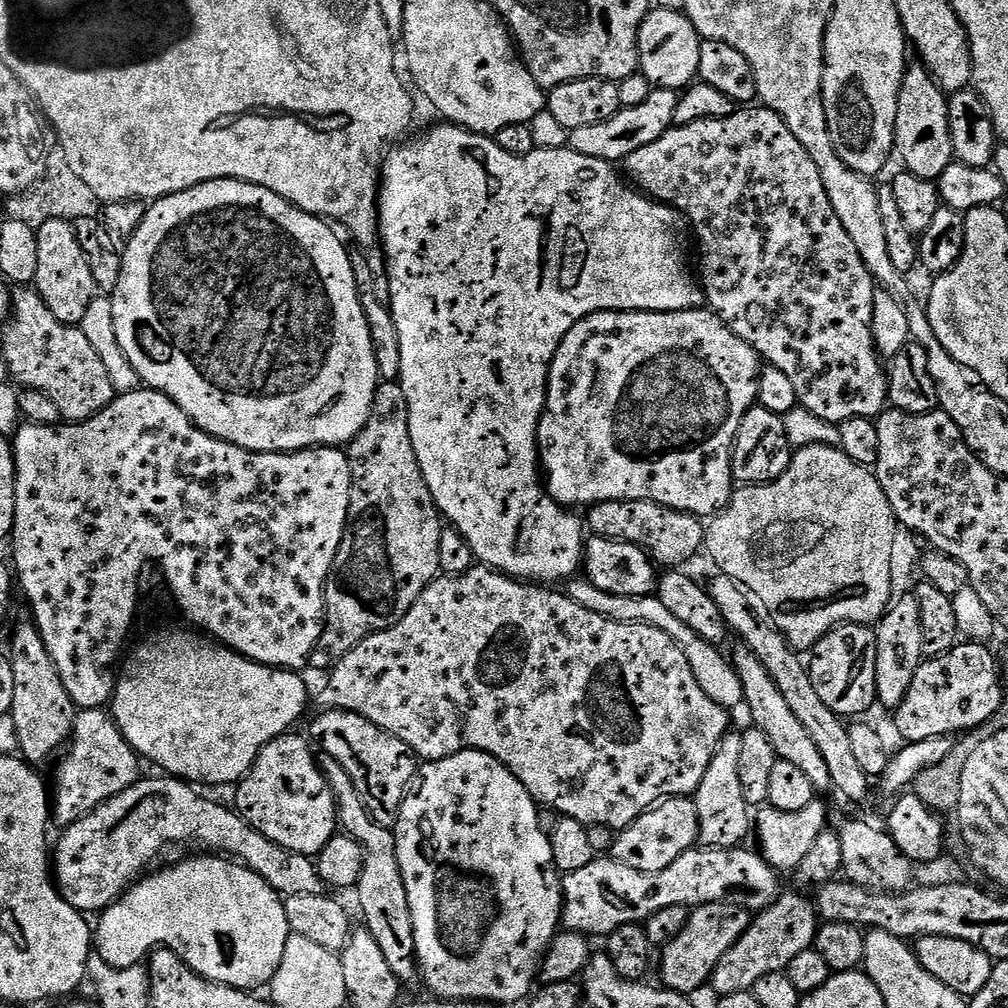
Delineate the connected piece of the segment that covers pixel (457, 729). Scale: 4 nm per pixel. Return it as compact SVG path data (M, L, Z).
M474 566L469 572L464 572L461 576L444 574L435 580L431 580L426 586L426 590L422 590L422 594L414 602L414 606L410 606L410 610L396 625L381 632L375 632L372 636L367 636L359 644L355 644L346 655L341 656L339 660L331 665L332 673L328 676L329 705L332 708L340 708L343 712L353 712L359 716L364 716L370 722L374 722L374 726L378 726L389 732L394 738L406 742L406 746L410 746L412 753L424 762L441 760L459 752L485 752L490 754L498 762L502 762L507 766L514 774L514 778L518 778L518 782L522 782L522 786L526 786L526 790L532 795L537 805L543 806L545 809L547 809L546 807L553 808L554 811L560 812L556 814L561 817L577 820L578 823L585 826L597 824L600 828L623 830L630 827L643 812L656 807L662 800L673 800L675 796L695 797L698 786L702 786L702 780L706 778L706 772L710 770L710 764L716 751L720 748L720 743L724 741L725 736L730 731L730 725L728 725L729 709L723 708L718 702L714 702L708 697L706 690L702 690L702 686L698 686L698 678L694 678L694 670L690 670L690 662L686 662L686 654L682 654L682 650L662 630L658 630L653 624L627 624L626 622L611 620L602 614L594 614L594 610L586 610L586 606L578 606L578 602L574 602L563 591L556 591L560 590L553 590L551 587L541 586L536 582L517 580L511 576L505 576L502 572L496 572L493 568L483 566Z

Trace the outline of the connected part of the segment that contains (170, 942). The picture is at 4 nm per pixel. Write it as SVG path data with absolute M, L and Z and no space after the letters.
M220 854L196 855L200 856L192 856L173 868L153 871L128 889L127 899L136 900L136 905L129 910L129 917L120 920L120 928L125 932L121 950L147 957L157 946L169 948L183 958L190 970L207 980L245 990L260 990L256 988L271 985L292 932L280 893L275 892L257 872L245 868L235 859Z

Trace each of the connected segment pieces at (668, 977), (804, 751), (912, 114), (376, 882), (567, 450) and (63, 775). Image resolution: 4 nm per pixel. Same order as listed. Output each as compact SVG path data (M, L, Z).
M732 903L702 905L691 909L686 926L674 942L663 945L658 956L663 987L670 991L695 994L700 987L712 979L712 971L726 953L740 941L740 936L748 928L750 912Z
M751 654L743 655L734 660L734 667L744 687L746 708L752 711L751 723L762 729L766 738L770 738L779 759L798 766L798 770L802 770L802 774L806 774L806 778L810 778L810 782L817 790L824 790L828 787L831 789L834 784L832 774L826 764L826 758L822 758L814 738L806 732L806 726L802 726L802 722L798 722L798 717L794 715L794 710L790 710L786 698L782 698L782 690L778 690L774 678L768 676L768 672L762 666L759 658Z
M912 66L905 72L896 119L894 152L905 164L903 167L920 179L939 181L940 175L954 163L948 102L945 91L923 66Z
M321 755L318 763L320 769L324 771L324 776L328 779L328 784L332 787L332 792L336 795L336 805L338 807L338 824L347 835L353 836L364 851L364 869L360 875L360 881L356 883L354 895L360 903L360 912L364 915L366 929L382 950L383 957L389 963L391 970L397 976L401 985L420 984L422 977L416 962L416 947L414 946L414 922L410 916L410 902L406 896L406 882L402 882L402 870L398 866L398 854L396 853L396 833L393 829L382 826L368 813L354 782L350 782L350 774L342 770L342 766L334 758Z
M703 307L692 308L688 312L596 312L585 320L579 320L558 346L552 368L548 371L548 399L544 401L538 437L538 459L548 495L565 506L595 506L611 500L649 500L701 518L711 518L722 512L731 502L734 491L733 445L740 434L744 415L757 407L761 373L762 360L756 351L742 338L738 338L738 334L731 332L715 312Z
M81 708L77 711L70 743L63 756L64 761L56 772L56 792L54 788L54 820L60 826L86 818L86 814L122 794L122 790L132 787L142 776L141 757L129 746L120 727L104 708Z

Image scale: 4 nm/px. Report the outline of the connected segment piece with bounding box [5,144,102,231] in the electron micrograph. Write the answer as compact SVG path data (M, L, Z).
M55 145L48 158L47 170L43 178L23 193L11 195L5 199L7 219L23 222L31 229L39 231L45 220L70 220L78 218L95 219L102 210L102 202L94 194L94 190L70 166L66 150Z

